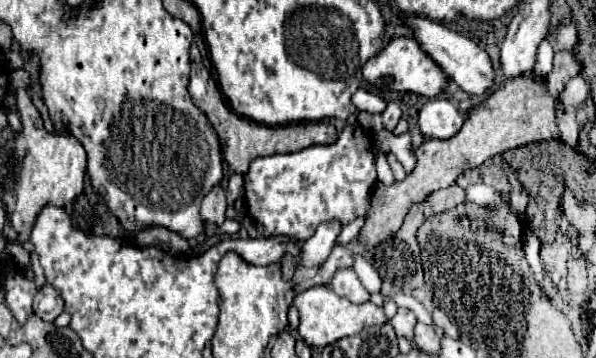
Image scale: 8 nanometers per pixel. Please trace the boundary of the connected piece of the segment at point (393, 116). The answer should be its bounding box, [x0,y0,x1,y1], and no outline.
[382,102,402,132]

